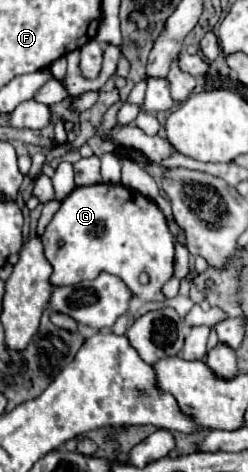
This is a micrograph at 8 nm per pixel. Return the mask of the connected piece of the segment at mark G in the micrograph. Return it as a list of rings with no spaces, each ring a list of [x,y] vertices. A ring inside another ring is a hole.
[[[100,183],[90,187],[76,187],[62,201],[60,209],[42,235],[46,259],[54,269],[50,283],[56,287],[76,285],[106,271],[120,277],[126,287],[130,287],[134,297],[142,301],[164,301],[166,297],[162,293],[162,287],[174,275],[176,237],[168,229],[166,217],[156,207],[156,203],[146,201],[146,205],[140,205],[140,201],[144,201],[140,197],[140,193],[124,185]],[[58,241],[64,241],[64,245],[58,245]],[[142,271],[150,275],[148,285],[142,285],[138,281],[138,275]]]

